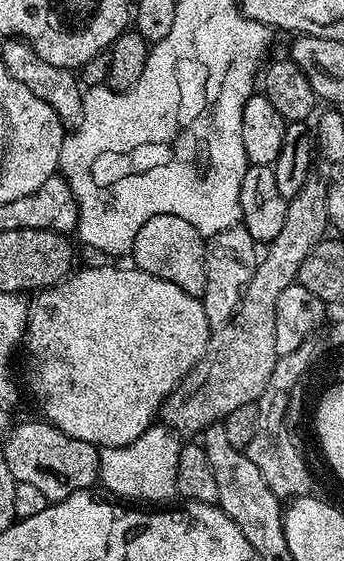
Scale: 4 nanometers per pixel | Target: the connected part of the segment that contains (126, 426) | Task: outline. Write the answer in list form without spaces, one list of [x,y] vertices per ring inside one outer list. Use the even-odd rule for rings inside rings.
[[[87,266],[76,269],[67,275],[61,282],[48,286],[36,293],[30,299],[27,311],[27,333],[23,335],[22,349],[27,349],[27,386],[39,405],[44,419],[57,427],[65,436],[77,436],[77,440],[85,440],[97,447],[124,446],[141,432],[145,432],[156,421],[157,415],[162,411],[163,402],[175,391],[179,381],[193,369],[197,360],[206,352],[207,342],[211,338],[213,328],[205,320],[203,303],[198,297],[189,292],[181,292],[177,284],[169,284],[169,280],[161,280],[149,272],[138,268],[126,270],[123,266]],[[107,278],[111,278],[111,310],[107,310]]]

